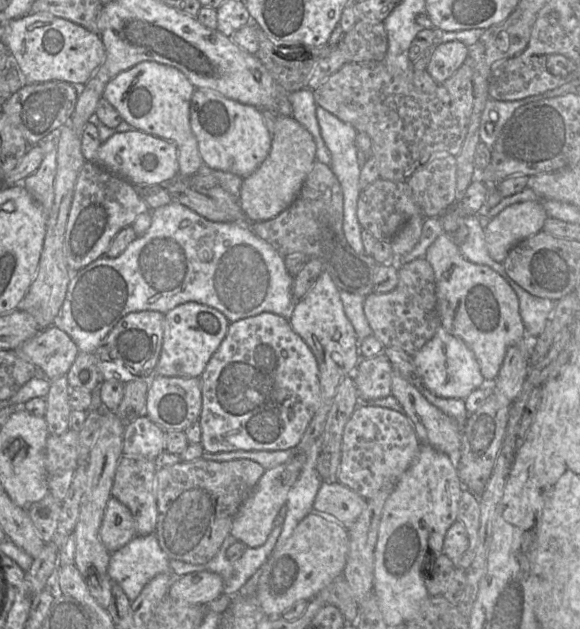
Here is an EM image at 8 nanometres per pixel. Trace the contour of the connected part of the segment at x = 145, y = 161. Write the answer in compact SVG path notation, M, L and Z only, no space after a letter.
M137 129L111 136L101 144L93 162L133 185L165 185L178 177L180 169L178 148L173 142Z

